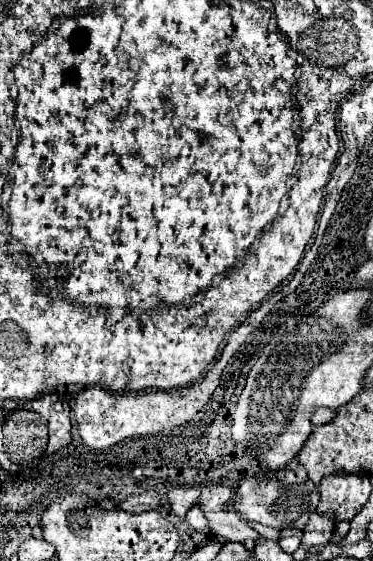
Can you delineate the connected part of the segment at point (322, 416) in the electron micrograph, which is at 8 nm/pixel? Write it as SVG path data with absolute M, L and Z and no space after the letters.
M320 407L320 409L316 409L316 411L314 411L314 415L312 415L310 423L312 423L312 427L316 427L316 425L324 425L324 423L332 421L332 419L334 419L334 415L336 415L336 409Z

